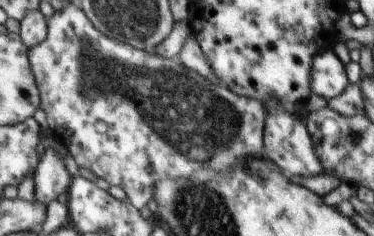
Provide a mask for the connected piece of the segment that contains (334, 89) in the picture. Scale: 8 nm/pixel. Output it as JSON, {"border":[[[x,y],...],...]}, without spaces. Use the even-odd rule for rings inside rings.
{"border":[[[332,47],[313,57],[310,72],[310,87],[313,93],[328,101],[339,96],[349,83],[345,65],[335,55]]]}

